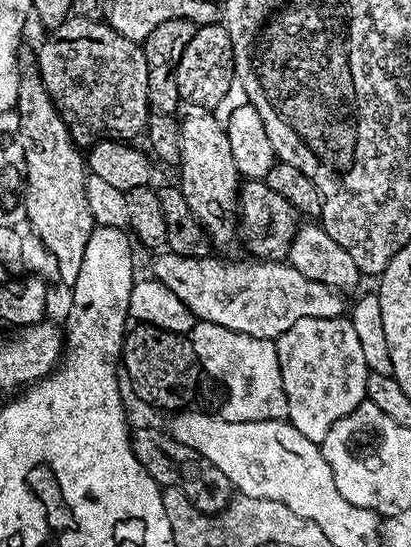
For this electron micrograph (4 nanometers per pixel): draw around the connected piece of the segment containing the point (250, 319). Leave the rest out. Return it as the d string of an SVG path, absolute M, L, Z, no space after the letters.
M171 251L157 257L151 276L170 287L197 319L230 327L242 335L275 339L290 331L298 319L338 317L346 309L345 298L337 290L306 279L302 271L284 261L219 261L215 255L183 257Z

